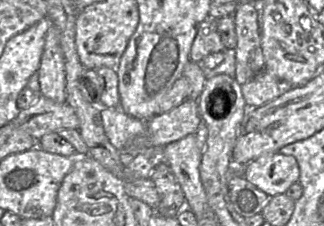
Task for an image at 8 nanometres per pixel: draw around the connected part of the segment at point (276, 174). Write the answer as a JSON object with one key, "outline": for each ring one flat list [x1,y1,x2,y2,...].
{"outline":[[268,153,248,163,244,167,244,177,273,197,284,194,292,184,299,182,300,168,292,155]]}

